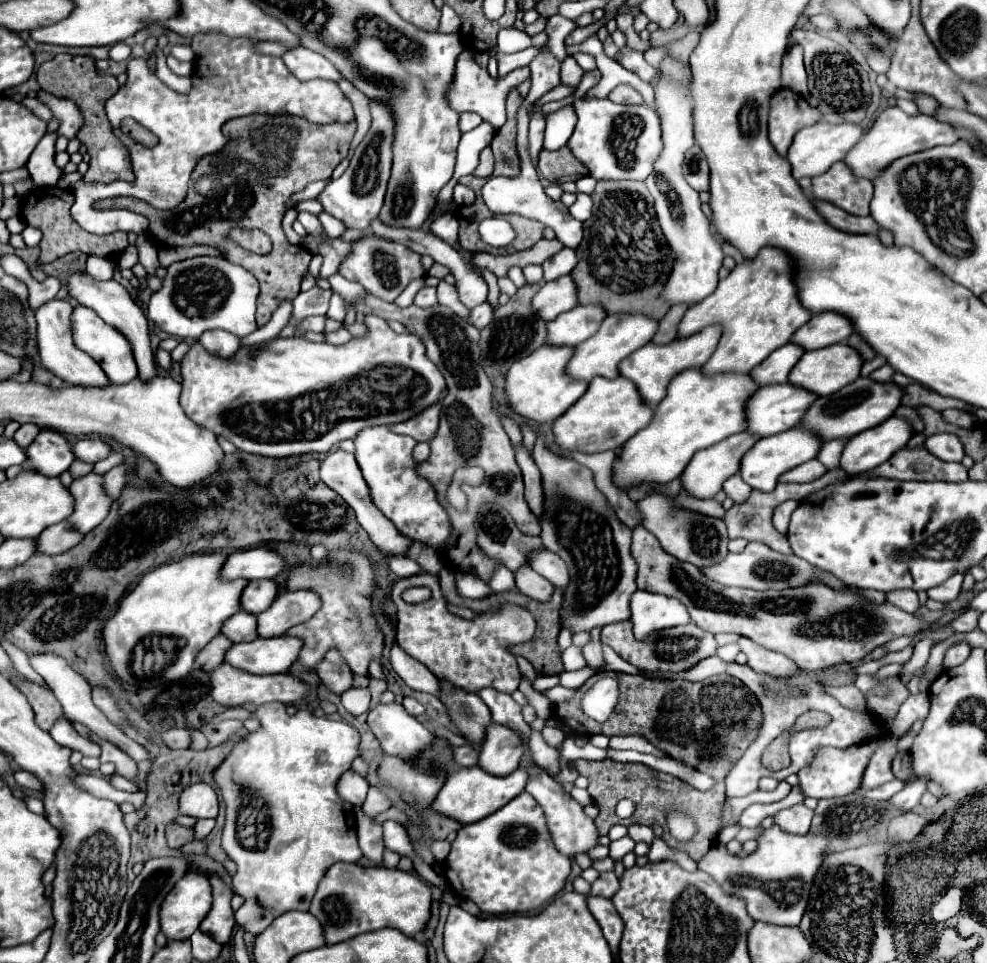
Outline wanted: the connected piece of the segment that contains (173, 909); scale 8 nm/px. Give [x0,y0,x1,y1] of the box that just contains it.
[161,871,211,941]

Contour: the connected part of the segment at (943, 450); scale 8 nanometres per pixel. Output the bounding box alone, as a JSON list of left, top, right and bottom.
[925,433,965,463]

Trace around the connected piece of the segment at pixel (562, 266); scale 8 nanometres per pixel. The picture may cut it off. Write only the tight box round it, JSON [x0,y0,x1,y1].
[543,249,577,281]

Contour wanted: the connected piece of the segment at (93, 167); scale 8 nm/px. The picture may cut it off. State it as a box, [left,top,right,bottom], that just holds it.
[37,55,135,183]

